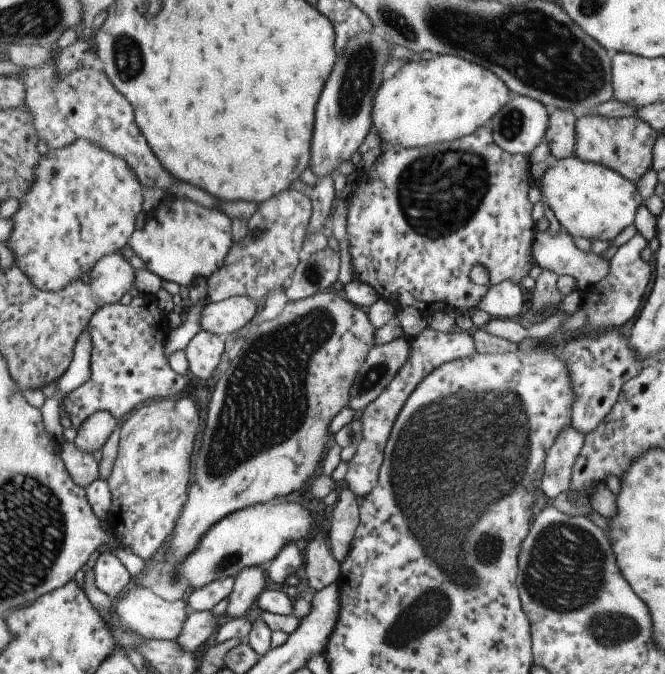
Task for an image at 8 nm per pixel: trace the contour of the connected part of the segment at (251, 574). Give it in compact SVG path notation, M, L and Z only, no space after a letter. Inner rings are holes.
M249 566L235 574L232 589L225 598L227 608L225 608L221 620L247 616L265 586L265 573L263 566Z

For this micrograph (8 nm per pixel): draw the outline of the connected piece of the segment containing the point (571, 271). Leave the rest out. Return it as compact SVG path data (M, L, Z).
M547 229L544 232L536 231L531 246L531 256L539 268L547 268L557 277L562 274L572 276L576 281L578 291L582 292L587 290L587 286L593 286L593 284L601 282L607 276L607 270L609 270L608 260L591 251L584 253L581 250L577 250L572 238L565 234L563 230L558 234L551 234Z

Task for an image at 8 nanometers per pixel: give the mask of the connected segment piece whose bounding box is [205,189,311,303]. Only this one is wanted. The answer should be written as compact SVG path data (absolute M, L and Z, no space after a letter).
M287 189L263 200L246 221L247 232L243 240L239 244L231 240L223 264L205 278L206 301L214 303L233 296L249 296L258 301L269 290L279 288L294 272L302 256L301 242L306 236L305 228L310 218L311 203L307 193Z

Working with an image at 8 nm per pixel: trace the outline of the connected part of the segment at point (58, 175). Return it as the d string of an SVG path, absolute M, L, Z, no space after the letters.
M75 140L71 144L61 146L59 148L47 148L44 155L39 154L39 162L35 164L33 168L33 174L35 174L35 180L33 184L27 188L27 192L23 192L23 196L19 196L19 210L11 216L11 222L13 229L7 240L3 240L4 245L9 248L13 255L13 266L17 266L25 276L27 280L31 280L31 284L41 290L41 292L59 292L61 288L65 288L67 284L71 284L71 280L77 280L82 275L82 272L91 272L93 264L97 260L101 260L104 256L117 253L118 250L129 244L129 238L133 236L131 232L135 232L135 217L139 213L141 208L141 202L143 201L143 186L137 182L135 174L131 172L131 168L119 158L119 156L113 156L111 152L99 148L99 144L89 144L87 140Z

